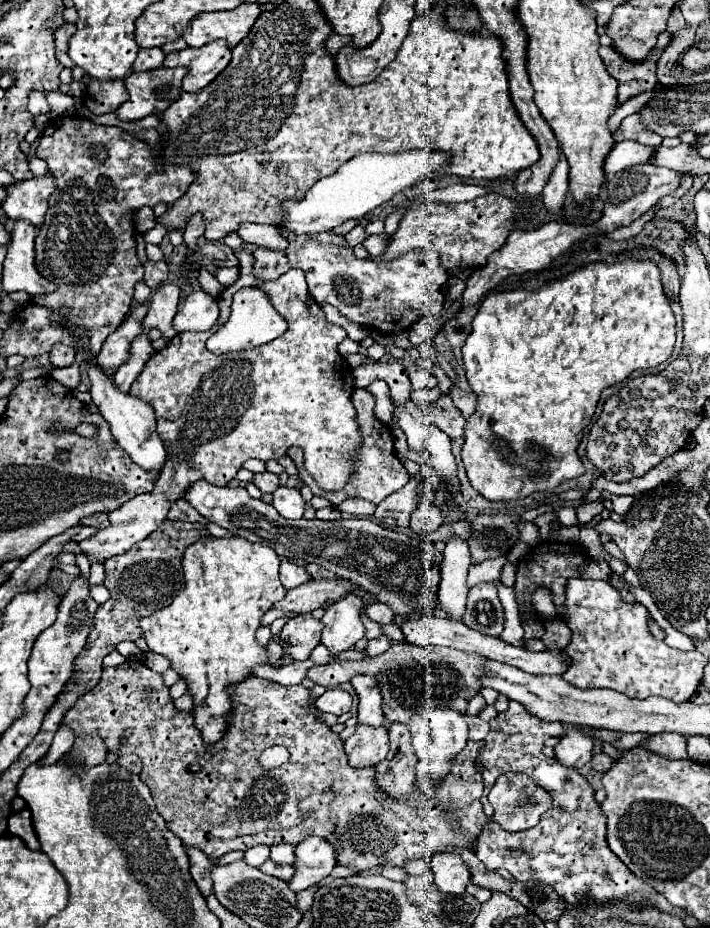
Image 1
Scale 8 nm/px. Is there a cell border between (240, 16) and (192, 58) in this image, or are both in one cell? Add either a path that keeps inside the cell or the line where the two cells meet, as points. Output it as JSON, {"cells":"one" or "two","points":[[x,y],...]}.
{"cells":"two","points":[[188,46],[199,48],[211,41],[222,39],[231,48]]}

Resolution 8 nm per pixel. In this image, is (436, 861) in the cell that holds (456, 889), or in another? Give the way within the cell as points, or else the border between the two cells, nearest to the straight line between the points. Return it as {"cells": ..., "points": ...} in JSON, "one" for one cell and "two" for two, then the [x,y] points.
{"cells":"one","points":[[449,878]]}

